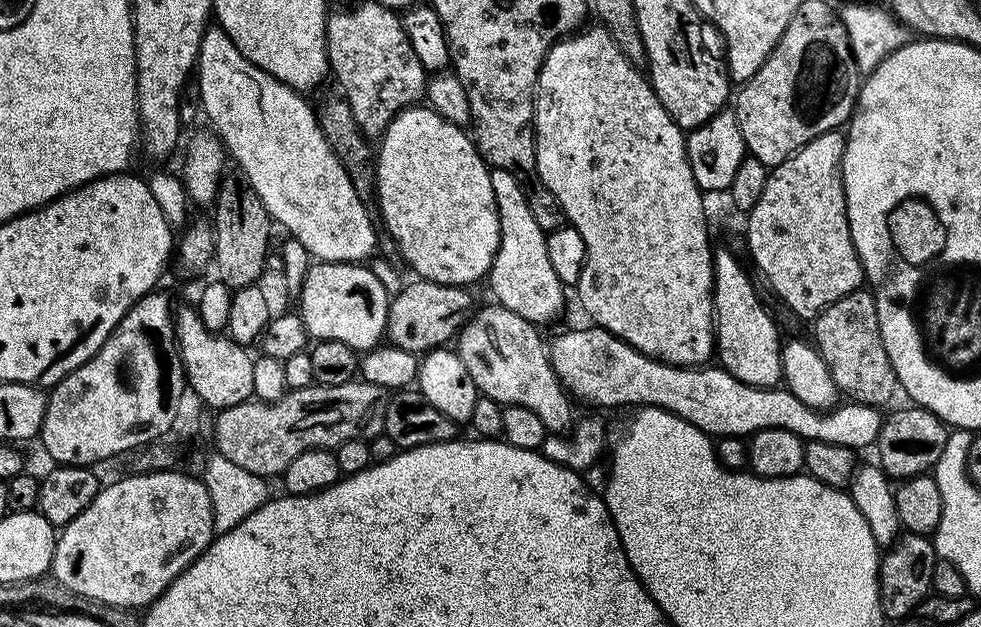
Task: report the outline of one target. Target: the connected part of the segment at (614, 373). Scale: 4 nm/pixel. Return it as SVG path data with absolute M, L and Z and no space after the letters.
M587 327L564 332L547 345L554 374L576 400L585 400L600 408L628 408L631 404L640 408L661 408L690 422L690 426L698 426L698 430L713 438L751 438L762 430L790 430L790 434L805 442L834 442L834 446L861 450L871 449L880 436L882 412L879 408L855 402L840 402L827 410L811 408L802 398L794 398L786 386L750 386L738 382L734 374L719 366L683 368L667 364L642 354L604 328Z

